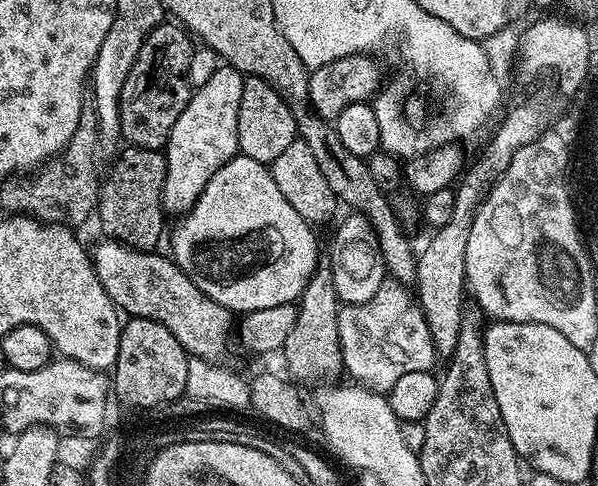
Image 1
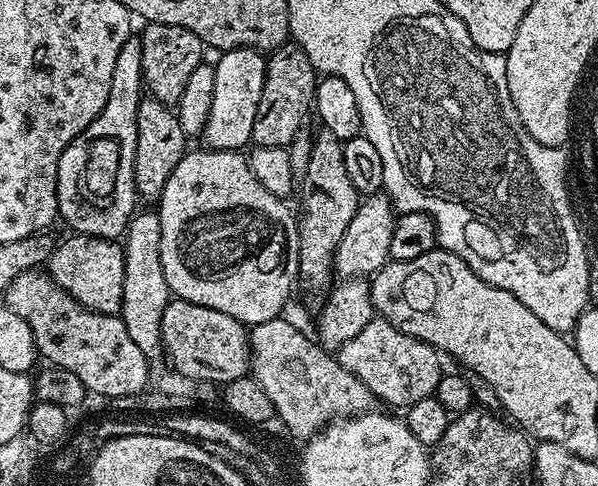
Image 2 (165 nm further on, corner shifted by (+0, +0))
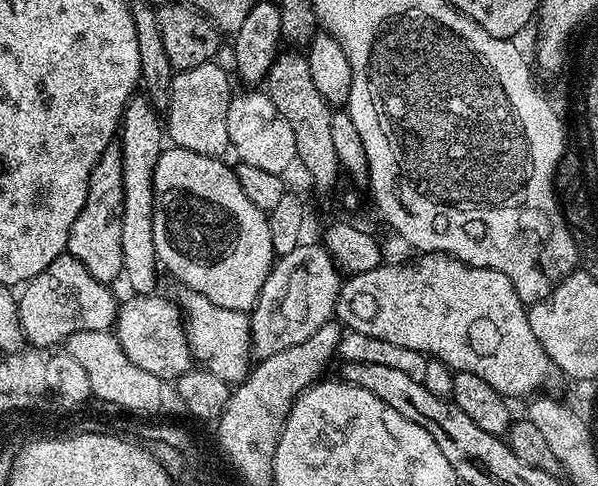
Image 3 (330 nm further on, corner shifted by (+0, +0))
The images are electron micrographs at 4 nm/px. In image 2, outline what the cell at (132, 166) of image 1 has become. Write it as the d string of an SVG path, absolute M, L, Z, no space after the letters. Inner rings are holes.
M151 94L145 95L138 106L138 142L134 150L134 186L141 201L159 201L170 174L174 174L174 166L182 162L184 153L189 151L189 148L190 137L182 130L182 122L176 117L175 111L161 100L155 100Z

